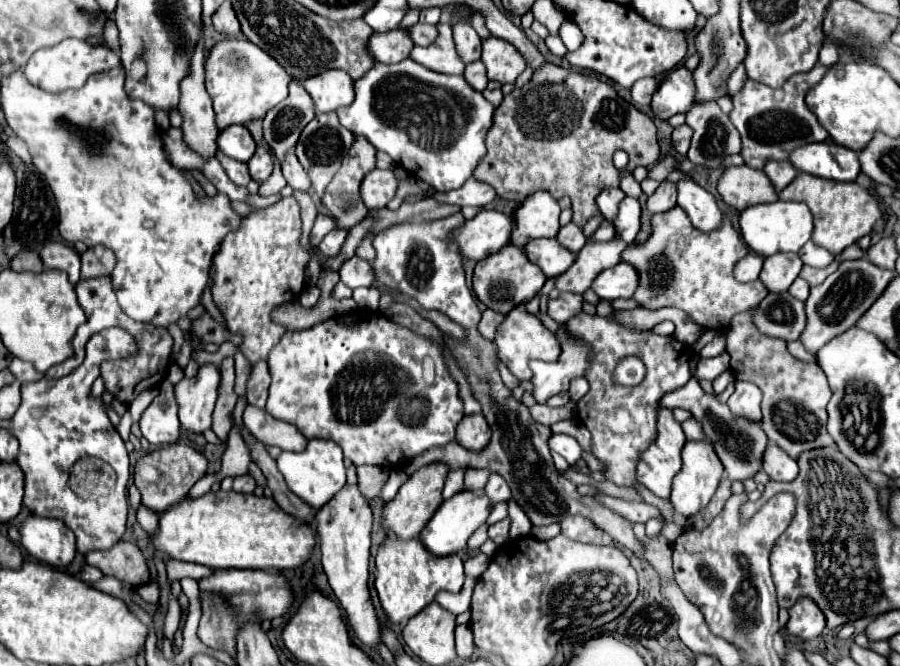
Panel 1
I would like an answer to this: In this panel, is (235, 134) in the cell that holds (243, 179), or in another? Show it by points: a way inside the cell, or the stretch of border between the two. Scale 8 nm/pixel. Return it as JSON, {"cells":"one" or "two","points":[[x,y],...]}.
{"cells":"two","points":[[218,152],[227,155],[227,157],[230,157],[235,161],[247,163]]}

